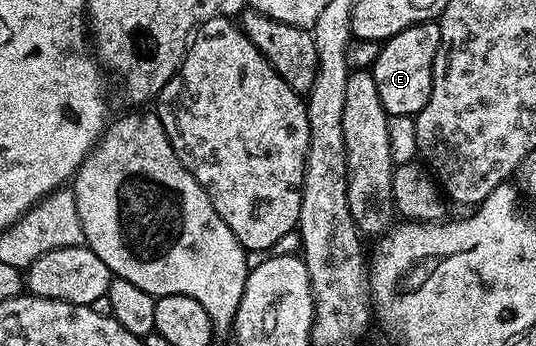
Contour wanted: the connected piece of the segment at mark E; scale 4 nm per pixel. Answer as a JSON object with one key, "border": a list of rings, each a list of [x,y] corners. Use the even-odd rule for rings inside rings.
{"border":[[[433,20],[414,24],[381,45],[378,60],[370,69],[378,84],[378,96],[382,96],[382,104],[389,116],[415,116],[420,113],[426,100],[430,100],[434,56],[439,43],[440,23]]]}

